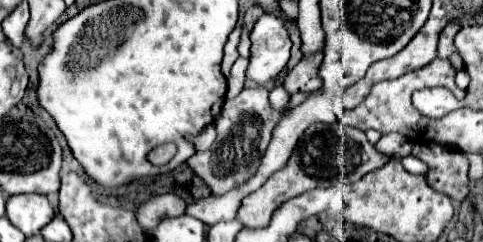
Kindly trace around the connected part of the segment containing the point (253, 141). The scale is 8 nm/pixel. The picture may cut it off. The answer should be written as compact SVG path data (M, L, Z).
M244 88L236 98L228 98L224 102L220 118L216 120L218 138L212 148L202 154L194 154L188 160L188 166L210 186L212 194L224 194L232 190L256 172L260 156L264 154L280 116L284 116L284 112L278 112L270 106L266 88Z

